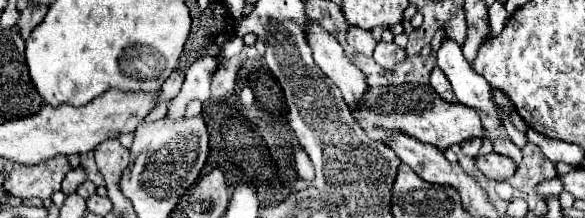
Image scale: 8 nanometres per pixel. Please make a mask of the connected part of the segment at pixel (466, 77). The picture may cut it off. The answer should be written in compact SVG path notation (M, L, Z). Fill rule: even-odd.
M444 40L438 50L438 66L442 68L448 82L452 84L456 102L480 110L492 116L494 120L498 120L500 124L504 124L504 120L508 118L514 124L514 128L520 132L528 130L528 124L520 118L520 114L516 114L516 110L510 112L496 110L496 104L492 102L490 84L480 74L476 74L474 68L466 62L460 44L456 44L454 40Z

